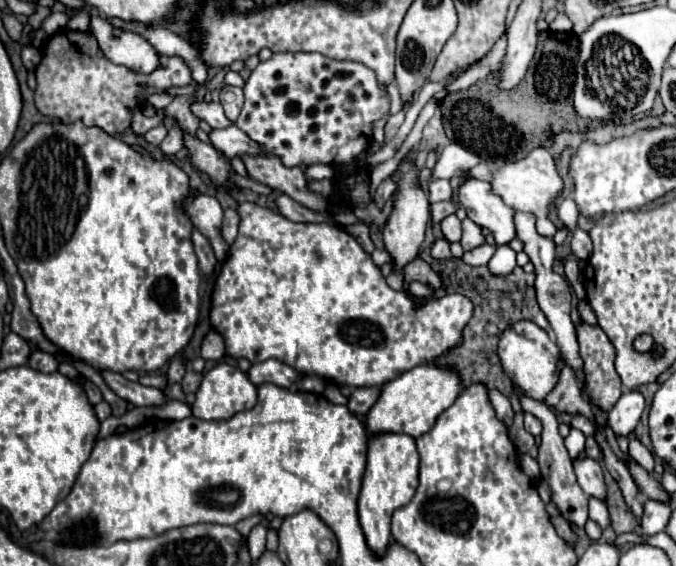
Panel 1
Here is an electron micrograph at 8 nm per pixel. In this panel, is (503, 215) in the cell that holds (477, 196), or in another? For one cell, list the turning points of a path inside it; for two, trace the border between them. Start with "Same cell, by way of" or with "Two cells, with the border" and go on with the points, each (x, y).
Same cell, by way of (492, 201)

